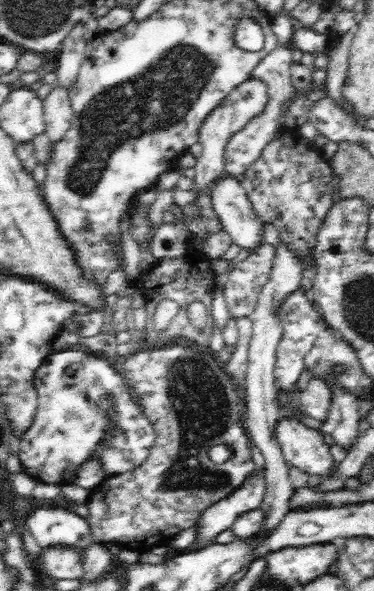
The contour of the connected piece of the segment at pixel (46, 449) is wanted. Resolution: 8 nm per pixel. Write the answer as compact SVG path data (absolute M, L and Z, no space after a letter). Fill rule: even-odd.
M52 351L47 359L36 369L35 377L33 378L33 388L37 392L37 413L32 423L32 426L24 431L19 437L20 451L18 451L18 458L22 462L24 471L35 478L37 481L44 483L59 484L65 486L74 483L79 471L79 467L88 463L88 461L97 461L100 464L100 468L104 470L106 476L115 476L116 474L131 472L133 469L140 467L140 465L146 462L149 453L153 449L153 443L156 440L156 432L153 429L152 423L144 416L144 410L139 405L135 395L133 394L132 388L128 386L126 377L120 374L118 369L112 367L112 363L108 363L106 359L100 359L100 357L92 357L84 351ZM106 398L110 398L113 401L113 405L110 410L104 410L100 403L106 401Z

